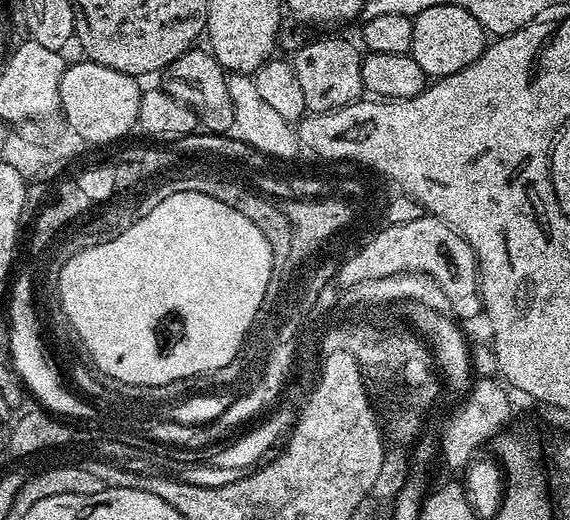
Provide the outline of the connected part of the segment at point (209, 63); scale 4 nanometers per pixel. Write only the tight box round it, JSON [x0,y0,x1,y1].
[160,48,234,134]

